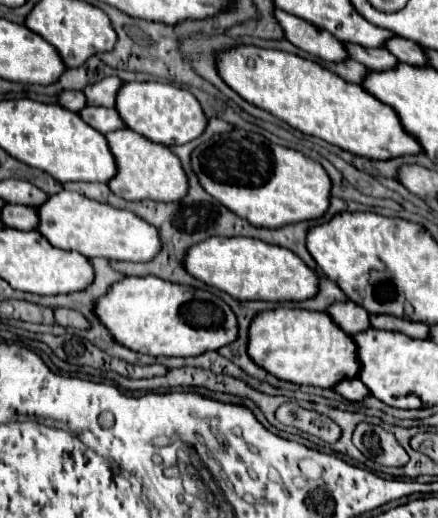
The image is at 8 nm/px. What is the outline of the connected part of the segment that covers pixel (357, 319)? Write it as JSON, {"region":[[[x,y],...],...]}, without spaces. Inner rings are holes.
{"region":[[[351,300],[331,304],[331,306],[327,308],[327,314],[329,314],[331,320],[337,322],[337,326],[339,326],[345,334],[349,334],[349,336],[357,334],[359,330],[367,330],[367,328],[369,328],[369,314],[367,314],[361,306],[353,304]]]}

